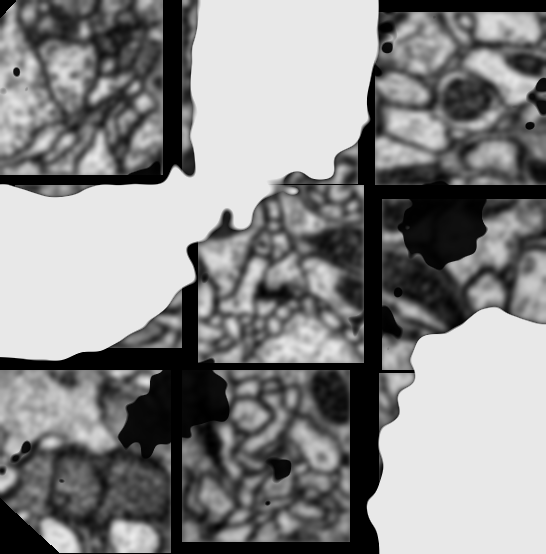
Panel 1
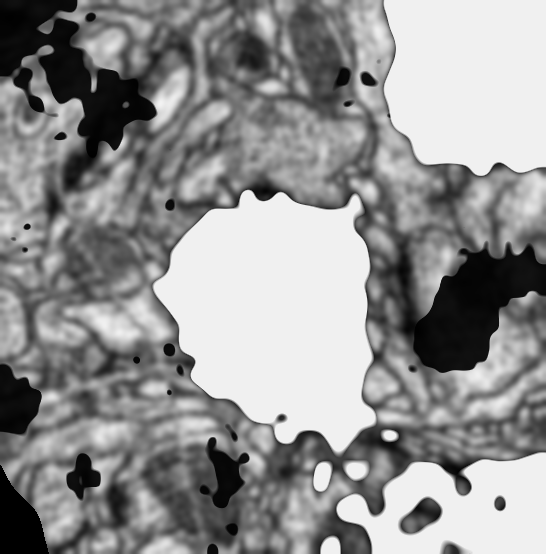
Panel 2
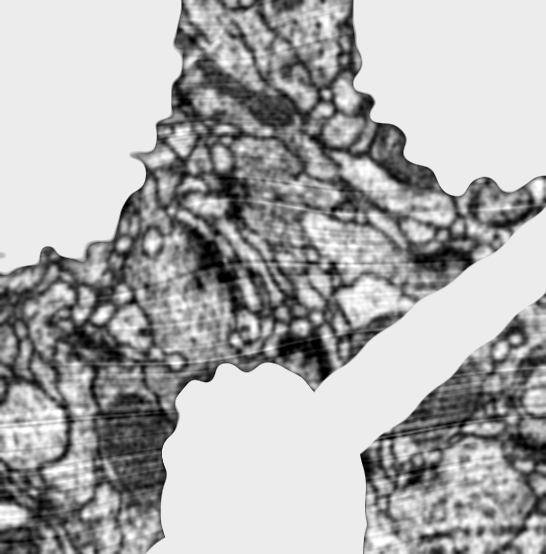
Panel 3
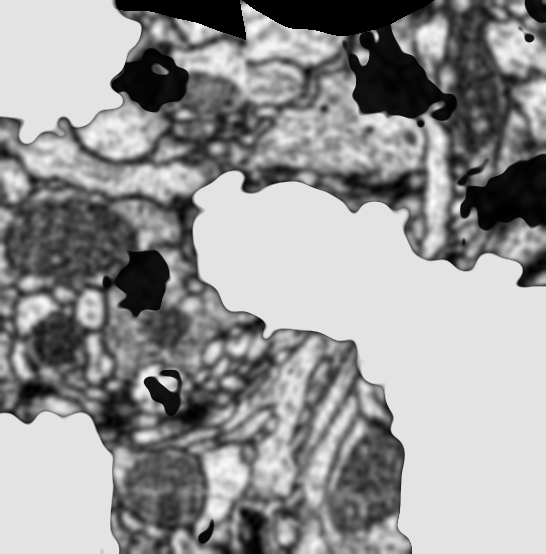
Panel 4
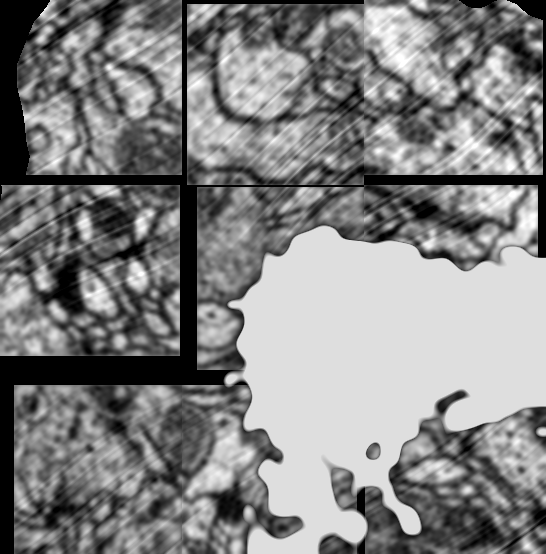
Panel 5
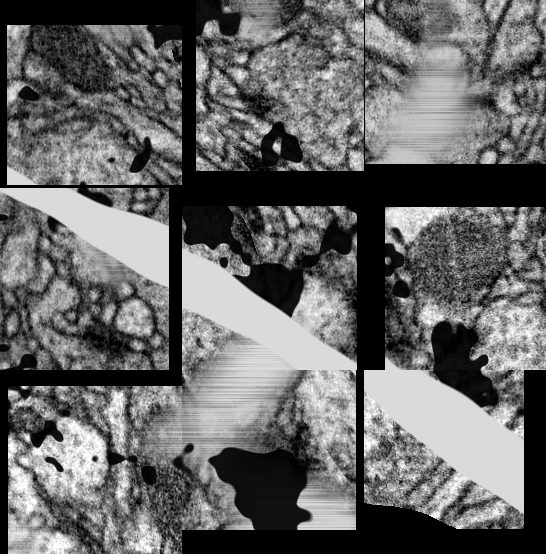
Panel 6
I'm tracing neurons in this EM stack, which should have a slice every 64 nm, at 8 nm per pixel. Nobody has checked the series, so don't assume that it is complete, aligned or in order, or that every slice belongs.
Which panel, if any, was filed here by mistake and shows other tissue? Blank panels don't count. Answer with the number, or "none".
1

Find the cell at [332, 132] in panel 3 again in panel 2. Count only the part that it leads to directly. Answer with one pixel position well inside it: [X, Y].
[262, 434]

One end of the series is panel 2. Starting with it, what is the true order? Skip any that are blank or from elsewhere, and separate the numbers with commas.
2, 5, 4, 3, 6

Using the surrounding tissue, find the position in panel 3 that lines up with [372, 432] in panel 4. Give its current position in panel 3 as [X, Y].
[376, 142]

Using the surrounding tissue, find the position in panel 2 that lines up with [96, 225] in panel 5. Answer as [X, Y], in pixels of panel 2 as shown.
[232, 44]

